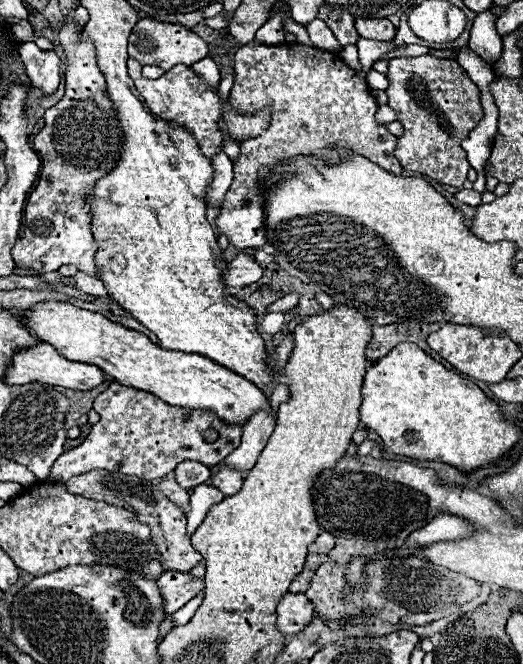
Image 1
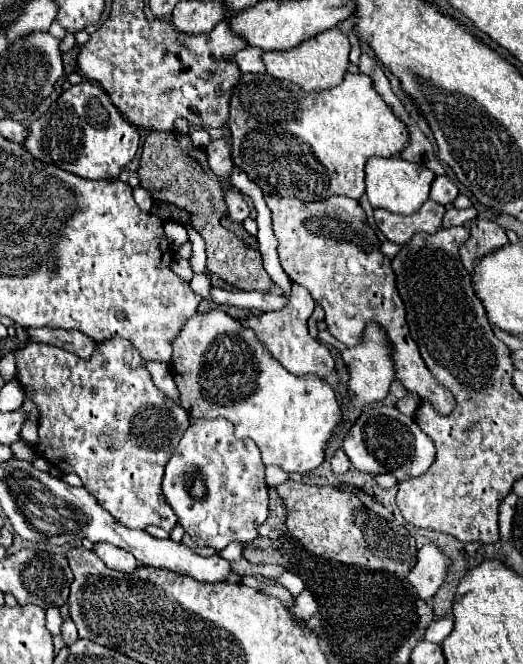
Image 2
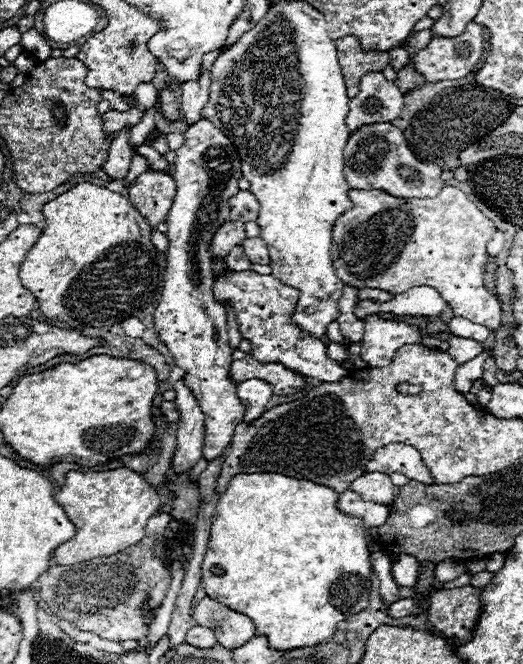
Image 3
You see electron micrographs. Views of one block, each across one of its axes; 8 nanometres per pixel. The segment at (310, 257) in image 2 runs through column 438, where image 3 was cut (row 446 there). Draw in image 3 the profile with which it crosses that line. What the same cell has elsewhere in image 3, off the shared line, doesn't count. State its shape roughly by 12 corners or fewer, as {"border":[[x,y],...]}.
{"border":[[396,442],[378,448],[368,472],[400,472],[432,484],[418,450]]}

